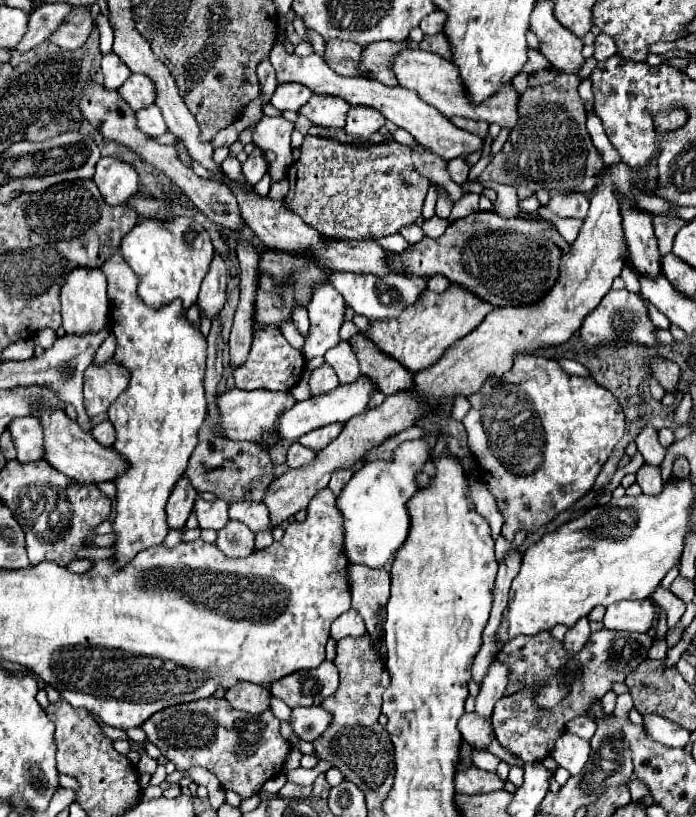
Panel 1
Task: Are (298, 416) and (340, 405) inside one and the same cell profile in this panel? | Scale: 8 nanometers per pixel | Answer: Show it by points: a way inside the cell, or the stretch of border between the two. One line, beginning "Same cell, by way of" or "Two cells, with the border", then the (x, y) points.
Same cell, by way of (319, 413)

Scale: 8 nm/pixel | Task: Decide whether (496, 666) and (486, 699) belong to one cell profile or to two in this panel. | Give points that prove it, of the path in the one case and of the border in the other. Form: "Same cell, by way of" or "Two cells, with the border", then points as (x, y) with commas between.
Same cell, by way of (490, 683)

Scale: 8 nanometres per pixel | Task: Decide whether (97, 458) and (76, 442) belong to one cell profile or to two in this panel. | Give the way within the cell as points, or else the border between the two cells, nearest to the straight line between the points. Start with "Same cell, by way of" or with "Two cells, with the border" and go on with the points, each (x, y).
Same cell, by way of (89, 460)

